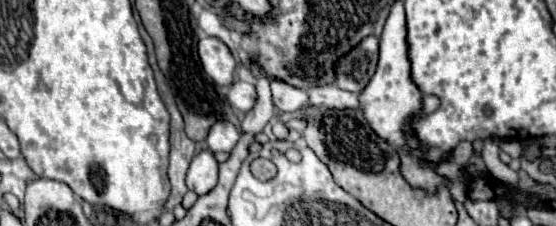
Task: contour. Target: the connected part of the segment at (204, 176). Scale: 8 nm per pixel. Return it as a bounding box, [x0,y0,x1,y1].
[187,150,219,196]

